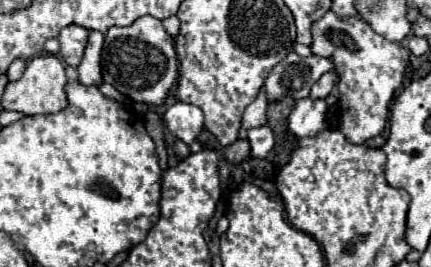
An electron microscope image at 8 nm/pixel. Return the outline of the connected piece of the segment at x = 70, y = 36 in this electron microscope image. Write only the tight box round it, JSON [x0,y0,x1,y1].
[58,25,88,67]

